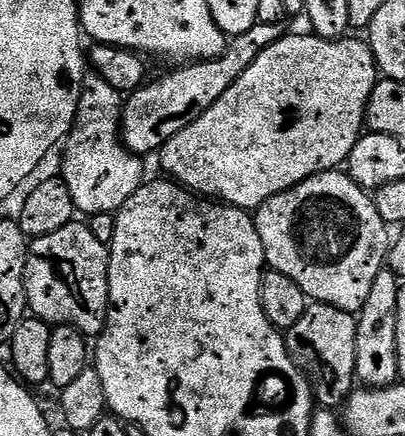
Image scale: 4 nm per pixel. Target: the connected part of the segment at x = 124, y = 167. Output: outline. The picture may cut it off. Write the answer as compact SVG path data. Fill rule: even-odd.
M90 74L82 81L82 93L80 94L80 106L78 116L74 119L74 127L70 129L69 136L64 141L66 153L62 156L62 172L60 178L68 186L68 194L72 194L72 202L79 213L86 212L87 217L105 212L117 213L136 194L136 190L144 182L142 176L143 157L134 155L122 145L122 105L123 93L117 92L104 78L97 74Z

